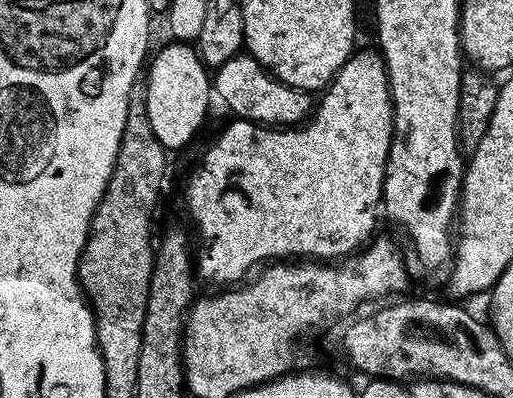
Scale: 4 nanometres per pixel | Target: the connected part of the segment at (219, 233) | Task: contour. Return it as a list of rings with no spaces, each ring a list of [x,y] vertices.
[[[358,49],[353,57],[348,58],[343,64],[343,68],[339,68],[339,72],[333,77],[333,81],[325,87],[323,93],[320,95],[319,101],[316,103],[315,109],[311,117],[304,124],[298,125],[296,128],[274,128],[269,124],[258,124],[256,122],[247,122],[244,120],[233,120],[233,123],[210,144],[205,150],[205,155],[201,158],[201,163],[197,166],[197,171],[189,178],[189,183],[185,186],[185,206],[189,209],[189,214],[193,217],[193,222],[197,225],[197,234],[201,237],[201,242],[205,245],[205,251],[202,254],[198,253],[195,258],[195,274],[198,279],[201,278],[205,282],[214,282],[214,287],[229,288],[234,284],[241,284],[250,277],[249,269],[252,266],[260,267],[262,264],[273,264],[278,260],[344,260],[360,251],[374,237],[375,231],[373,229],[377,226],[377,214],[379,218],[379,207],[382,205],[383,199],[381,193],[385,187],[385,165],[387,164],[387,156],[391,148],[391,140],[393,139],[393,97],[391,96],[391,88],[389,87],[389,73],[385,67],[385,59],[381,57],[376,49],[361,50]]]

